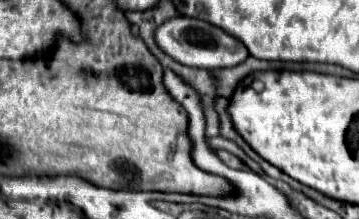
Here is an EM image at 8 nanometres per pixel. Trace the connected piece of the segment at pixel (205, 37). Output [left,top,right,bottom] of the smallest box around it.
[155,16,249,70]

